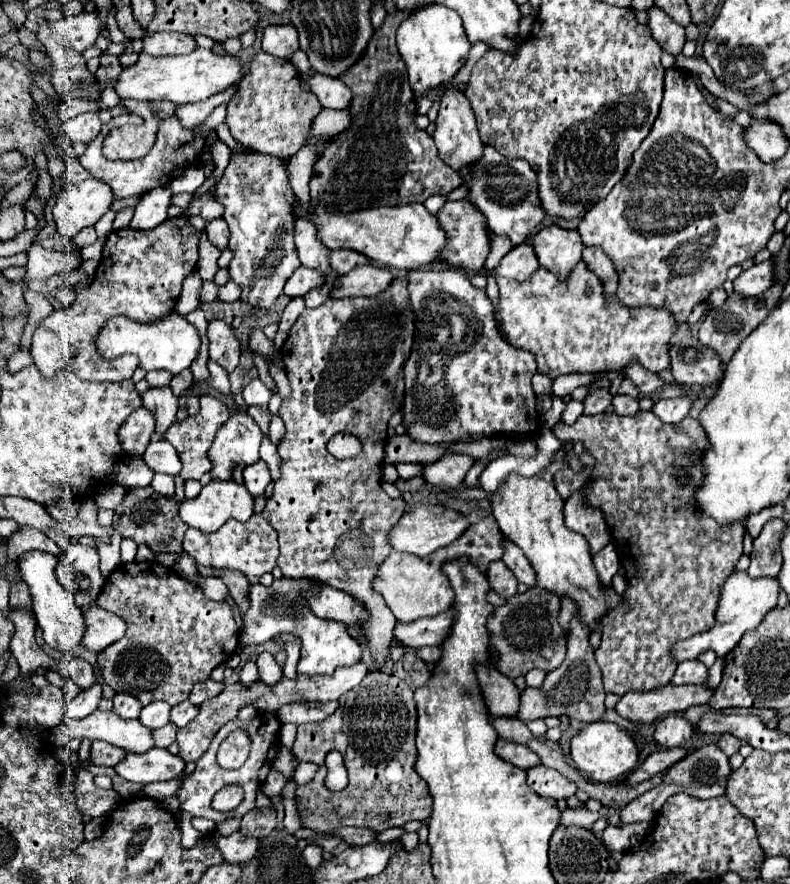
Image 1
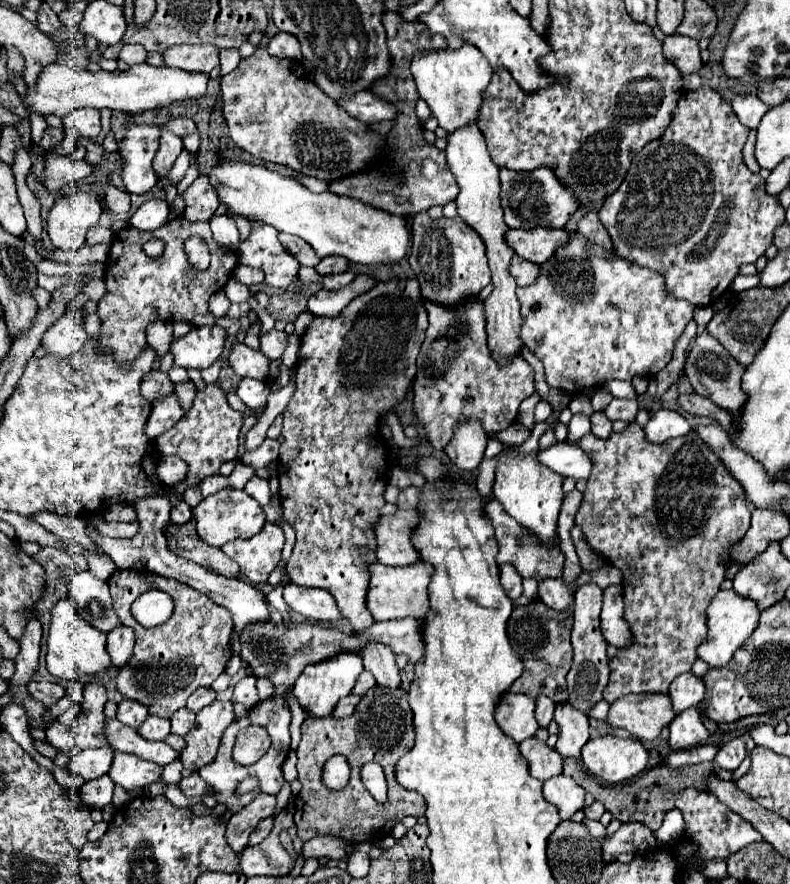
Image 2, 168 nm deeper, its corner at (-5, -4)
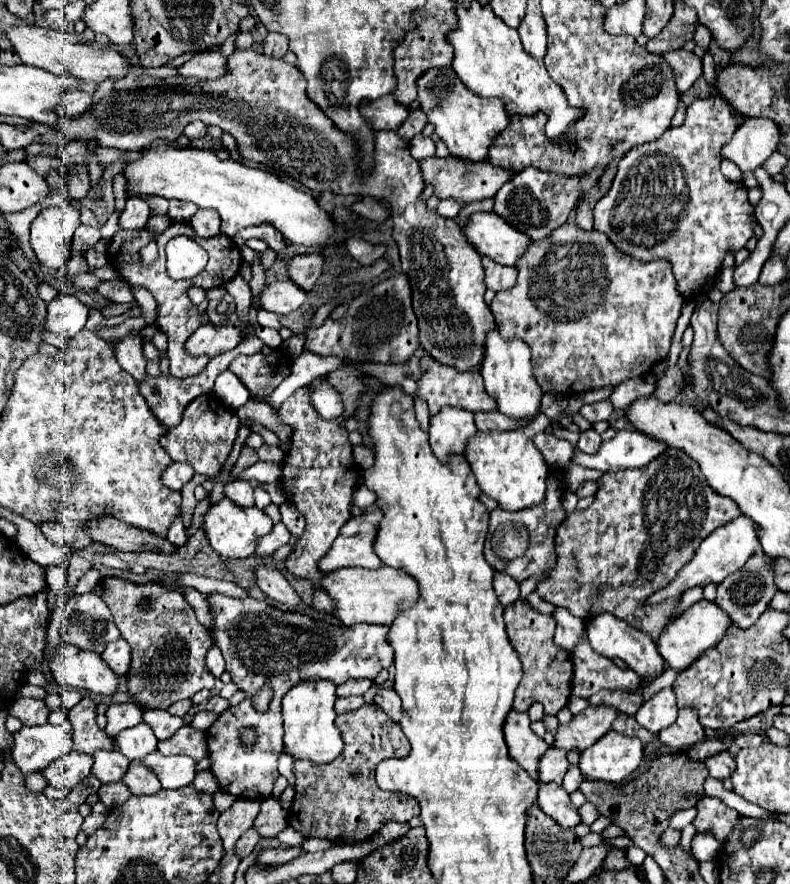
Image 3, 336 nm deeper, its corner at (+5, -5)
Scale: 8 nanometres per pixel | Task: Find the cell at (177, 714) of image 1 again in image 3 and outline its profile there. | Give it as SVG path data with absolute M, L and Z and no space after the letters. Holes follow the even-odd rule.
M144 708L142 718L154 730L158 740L168 740L184 724L182 718L172 716L168 710L160 710L160 708Z

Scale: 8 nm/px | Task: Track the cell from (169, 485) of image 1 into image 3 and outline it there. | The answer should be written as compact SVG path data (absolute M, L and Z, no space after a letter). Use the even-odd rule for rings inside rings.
M178 518L178 520L172 522L172 528L170 528L170 532L168 532L168 540L170 540L176 548L180 548L180 546L184 546L184 544L188 542L186 530L184 530L184 526L182 526L182 518Z

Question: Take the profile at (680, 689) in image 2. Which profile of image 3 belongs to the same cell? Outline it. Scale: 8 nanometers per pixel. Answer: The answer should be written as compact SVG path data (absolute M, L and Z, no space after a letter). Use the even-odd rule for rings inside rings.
M664 688L652 700L648 700L644 706L640 706L638 712L634 714L634 718L642 728L658 734L660 730L664 730L676 722L676 714L678 714L676 696L674 696L672 688Z

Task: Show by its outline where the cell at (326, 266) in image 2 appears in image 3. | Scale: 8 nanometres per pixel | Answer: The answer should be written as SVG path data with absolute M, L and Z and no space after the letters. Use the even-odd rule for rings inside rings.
M312 252L312 254L296 254L290 264L288 264L288 276L290 280L302 288L302 290L312 290L314 282L318 280L320 272L322 272L322 254Z

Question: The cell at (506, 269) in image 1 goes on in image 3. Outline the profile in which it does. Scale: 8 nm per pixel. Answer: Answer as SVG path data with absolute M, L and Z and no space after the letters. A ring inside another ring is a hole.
M486 256L482 258L484 266L484 284L490 290L506 290L516 284L516 268L510 266L500 266L494 260L488 260Z

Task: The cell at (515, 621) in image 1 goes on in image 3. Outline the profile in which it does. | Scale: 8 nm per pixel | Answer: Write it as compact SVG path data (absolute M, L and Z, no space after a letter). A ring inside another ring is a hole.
M520 598L518 602L504 608L504 620L506 620L506 632L510 638L510 644L514 646L524 668L524 678L516 688L516 696L514 696L514 710L528 712L528 708L534 702L540 702L546 714L556 716L558 710L568 704L568 698L572 692L570 688L572 662L568 660L568 656L564 656L564 652L560 652L560 648L552 644L552 636L556 628L554 616L540 614L526 600Z

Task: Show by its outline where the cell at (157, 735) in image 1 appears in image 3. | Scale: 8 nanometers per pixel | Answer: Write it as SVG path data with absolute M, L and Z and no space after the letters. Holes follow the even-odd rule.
M184 726L170 740L158 742L158 752L162 756L184 754L184 756L190 756L194 760L202 760L204 756L208 756L206 732L198 732L192 726Z

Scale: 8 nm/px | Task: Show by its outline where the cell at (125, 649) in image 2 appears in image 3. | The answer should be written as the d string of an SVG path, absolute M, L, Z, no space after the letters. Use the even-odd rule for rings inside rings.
M120 638L114 644L108 644L108 648L104 650L102 658L108 662L108 666L116 674L124 676L128 672L128 668L130 668L130 646L128 646L128 642Z

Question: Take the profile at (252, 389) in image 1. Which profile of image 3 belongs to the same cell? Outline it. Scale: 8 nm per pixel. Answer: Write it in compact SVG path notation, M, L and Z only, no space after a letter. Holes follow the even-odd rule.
M224 370L216 382L214 382L214 396L224 404L228 406L230 410L238 410L240 406L244 406L250 398L250 394L246 392L244 384L230 372L230 370Z

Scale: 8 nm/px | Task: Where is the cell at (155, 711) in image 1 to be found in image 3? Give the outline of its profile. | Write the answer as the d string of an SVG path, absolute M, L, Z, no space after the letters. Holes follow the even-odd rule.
M138 724L136 728L124 730L114 738L118 750L128 758L128 760L136 760L136 758L144 758L148 754L152 754L156 750L156 736L154 732L148 728L148 724Z

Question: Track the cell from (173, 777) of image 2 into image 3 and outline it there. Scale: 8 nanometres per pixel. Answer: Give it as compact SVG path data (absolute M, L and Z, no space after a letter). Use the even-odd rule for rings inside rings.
M132 760L126 774L122 776L122 782L130 788L132 794L156 794L162 784L154 770L146 766L142 760Z

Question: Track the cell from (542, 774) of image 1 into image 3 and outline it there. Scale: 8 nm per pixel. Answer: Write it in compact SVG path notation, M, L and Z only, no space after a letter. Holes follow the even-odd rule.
M540 784L538 806L562 828L574 828L576 824L580 824L578 810L572 808L568 792L558 784Z

